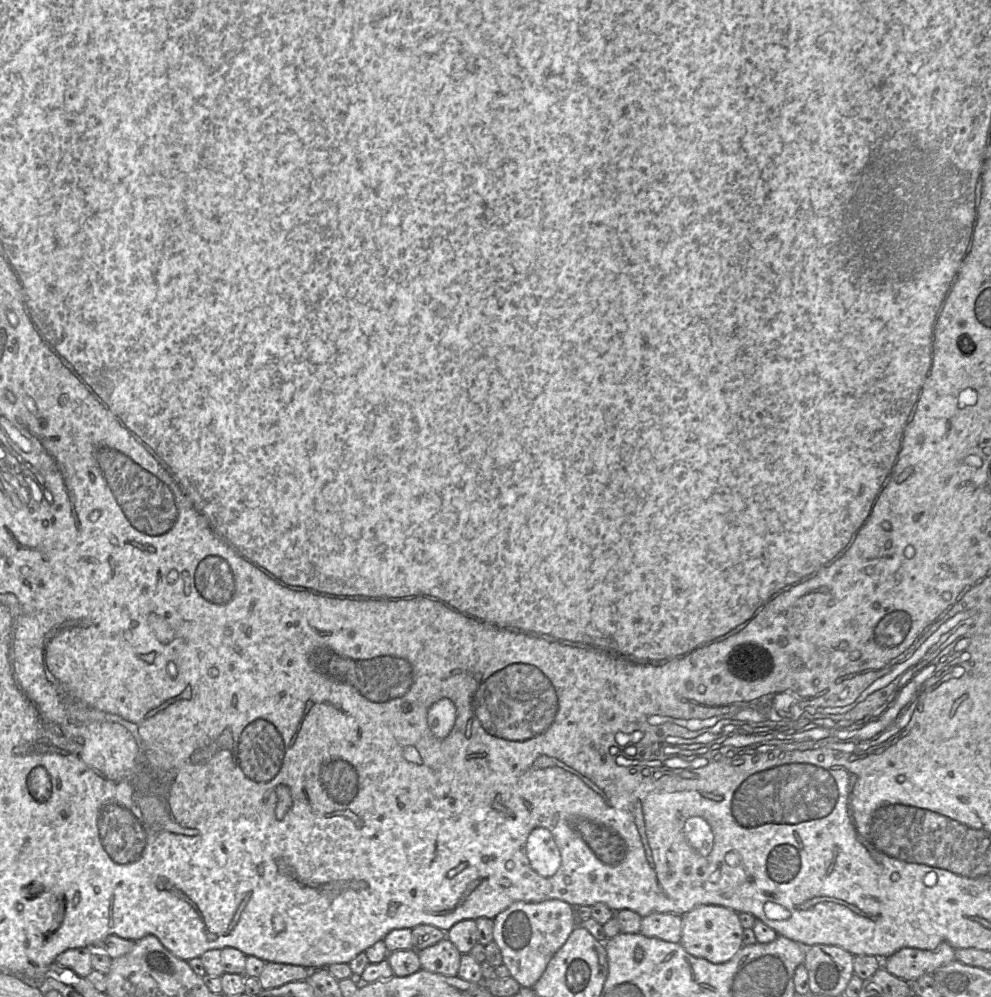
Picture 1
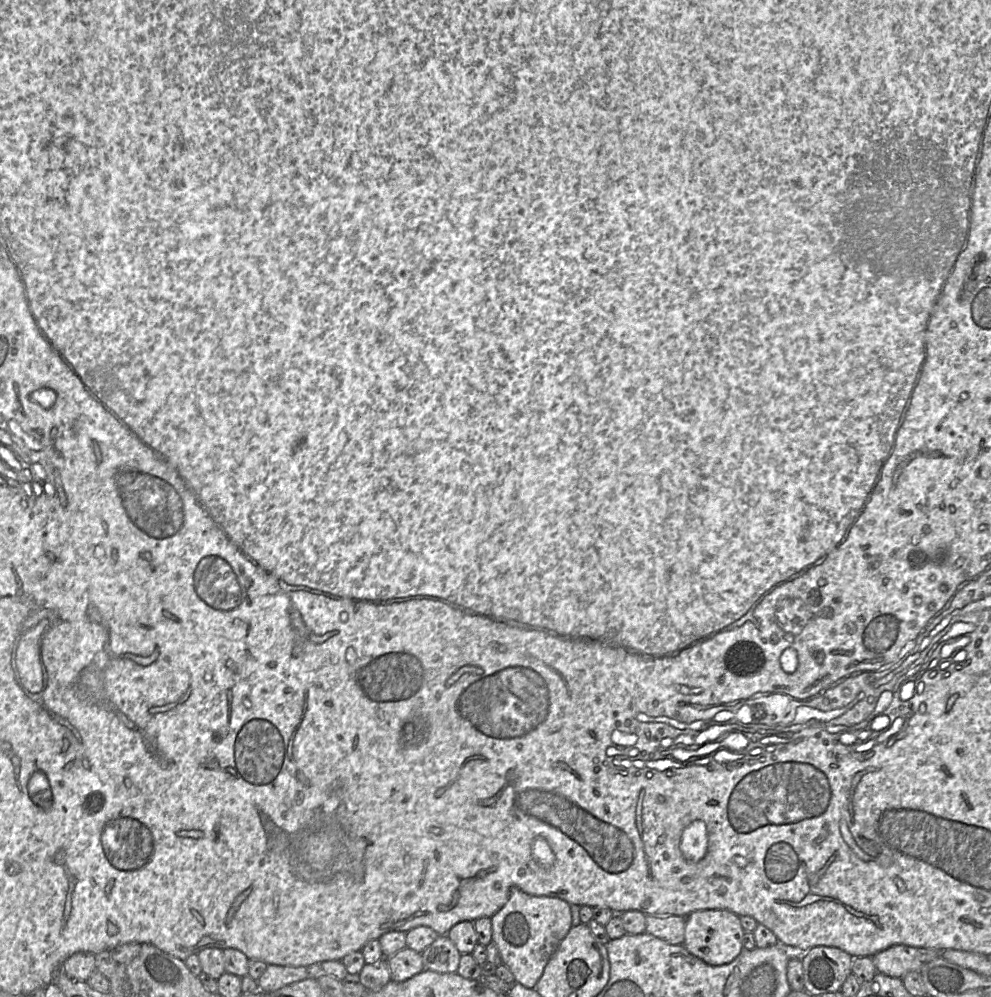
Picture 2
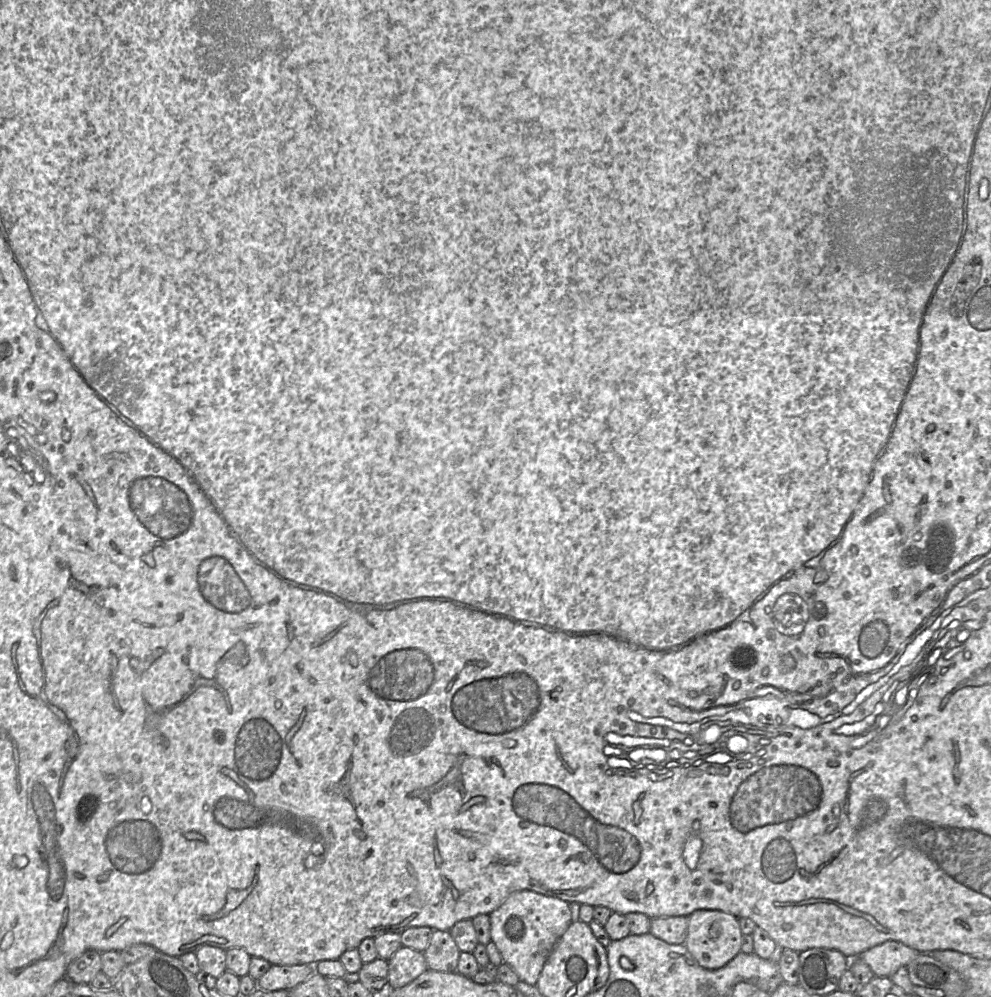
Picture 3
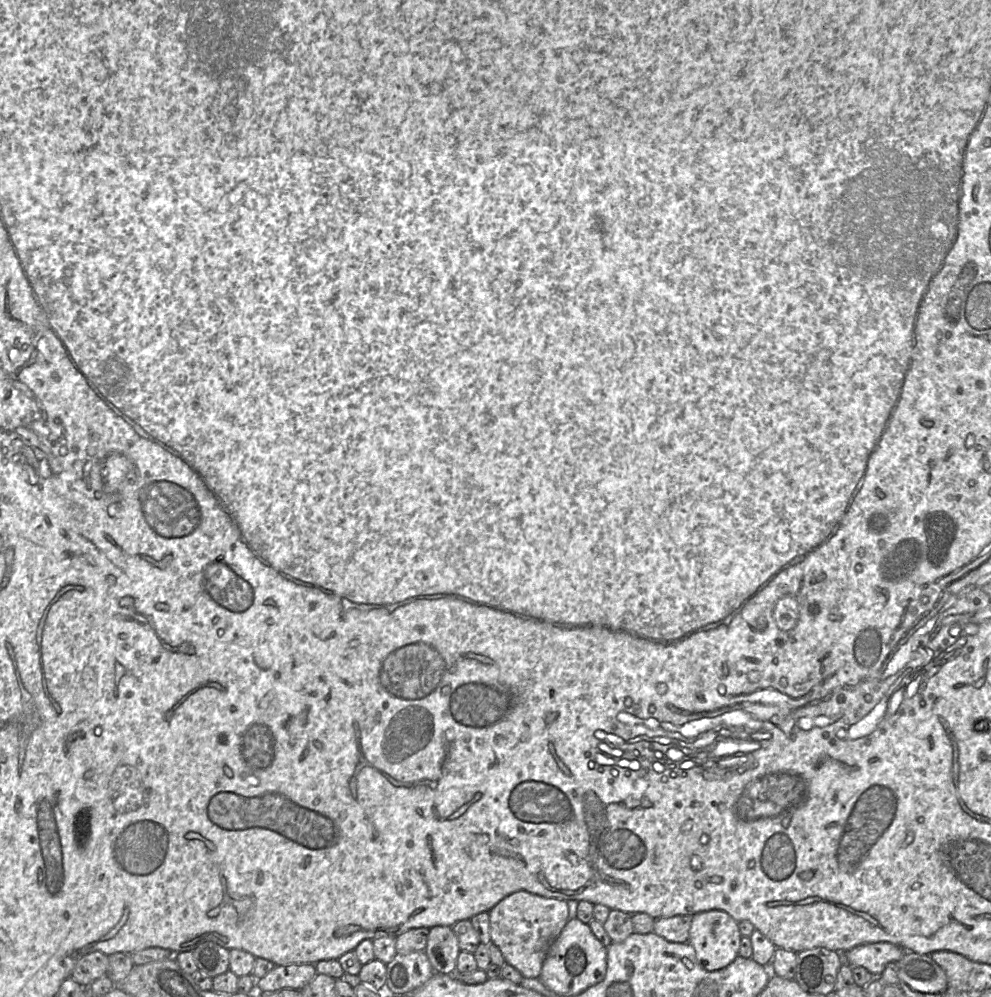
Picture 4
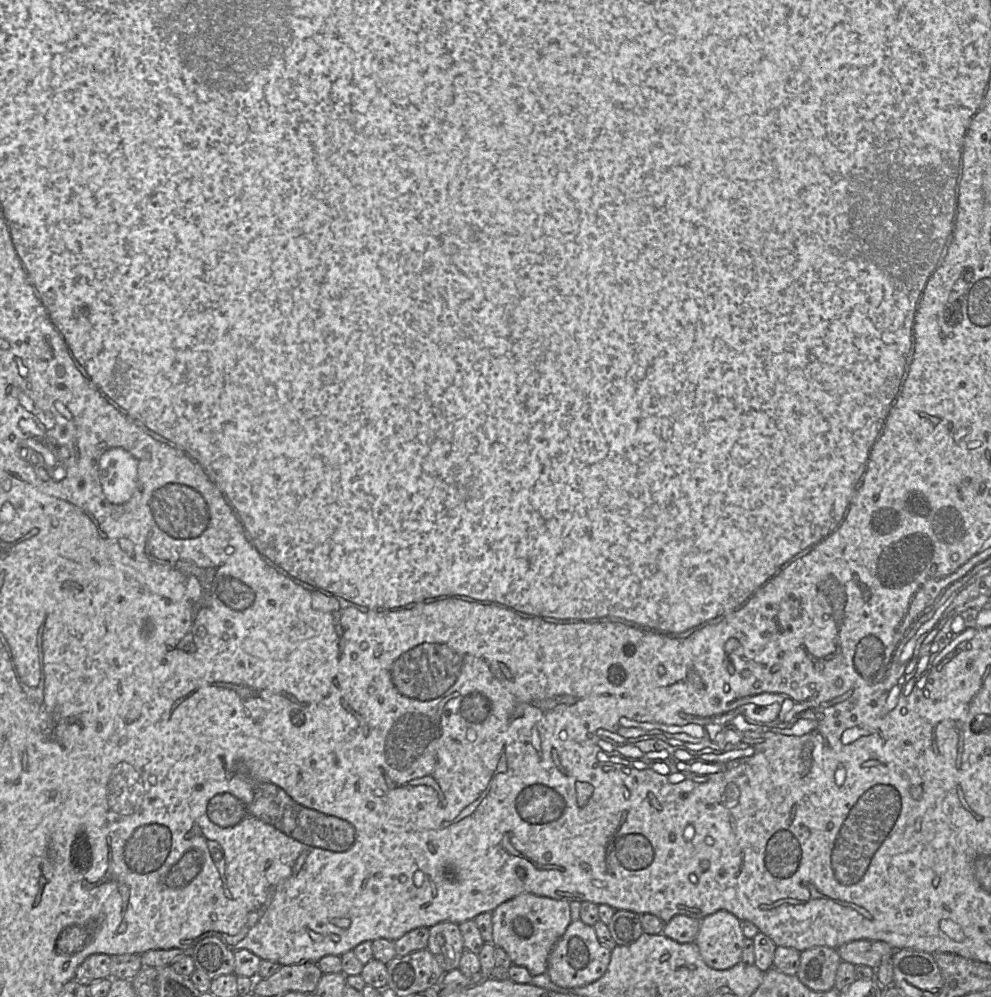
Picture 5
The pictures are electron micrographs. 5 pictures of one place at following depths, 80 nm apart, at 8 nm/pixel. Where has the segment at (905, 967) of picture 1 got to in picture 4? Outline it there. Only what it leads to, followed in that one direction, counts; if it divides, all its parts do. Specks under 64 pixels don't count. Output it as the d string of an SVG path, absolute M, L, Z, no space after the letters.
M876 942L876 943L872 943L872 944L864 944L864 945L855 946L852 949L842 953L842 955L843 955L844 963L848 964L851 967L862 966L862 967L866 968L870 973L872 973L874 975L874 977L877 977L877 976L881 975L881 973L883 972L883 970L885 969L887 964L889 964L891 962L898 962L903 957L905 952L912 952L912 951L905 951L900 946L897 946L892 943Z

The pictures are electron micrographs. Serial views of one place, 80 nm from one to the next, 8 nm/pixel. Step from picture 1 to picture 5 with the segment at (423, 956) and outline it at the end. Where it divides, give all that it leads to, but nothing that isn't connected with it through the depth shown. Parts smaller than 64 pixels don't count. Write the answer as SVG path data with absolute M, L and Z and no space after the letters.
M439 922L429 927L427 949L446 972L458 968L464 943L459 924Z

